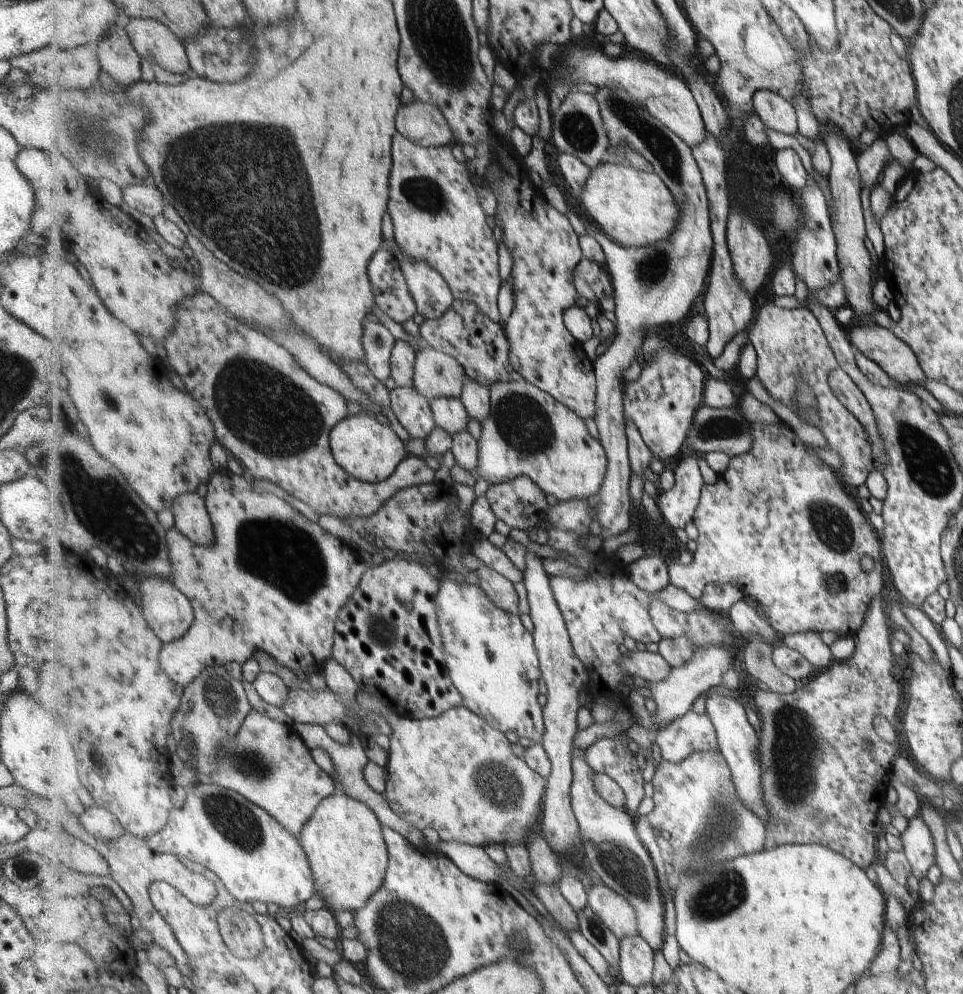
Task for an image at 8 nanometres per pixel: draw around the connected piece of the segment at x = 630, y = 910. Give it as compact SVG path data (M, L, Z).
M595 882L589 889L588 904L620 940L624 934L637 932L639 922L635 907L605 883Z

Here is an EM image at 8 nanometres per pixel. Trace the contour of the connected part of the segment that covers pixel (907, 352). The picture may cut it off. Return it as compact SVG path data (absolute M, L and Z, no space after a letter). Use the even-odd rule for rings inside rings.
M881 325L847 326L852 345L878 362L897 384L920 384L926 380L913 350L901 342L891 329Z

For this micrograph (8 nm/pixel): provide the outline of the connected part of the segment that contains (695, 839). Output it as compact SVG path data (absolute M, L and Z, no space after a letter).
M721 750L696 752L680 763L660 759L654 768L655 790L651 795L655 807L647 820L651 828L669 832L673 852L668 858L675 870L701 869L705 865L766 850L767 826L740 799L732 768Z

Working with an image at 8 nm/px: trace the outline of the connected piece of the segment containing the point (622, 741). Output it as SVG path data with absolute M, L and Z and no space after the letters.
M621 730L615 738L603 738L587 749L586 759L591 769L597 773L612 776L626 794L626 810L635 817L639 804L649 794L645 790L645 774L634 760L634 745L628 735Z

